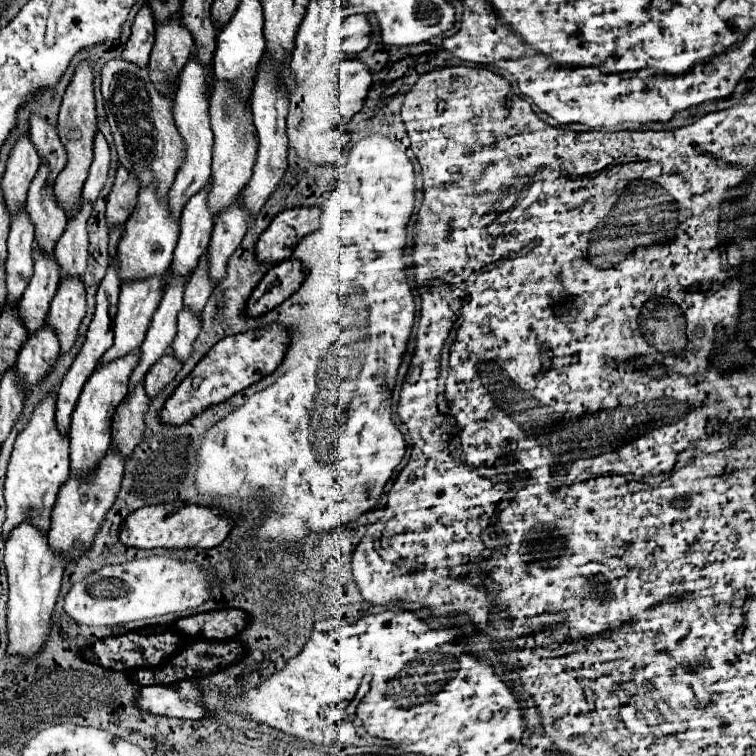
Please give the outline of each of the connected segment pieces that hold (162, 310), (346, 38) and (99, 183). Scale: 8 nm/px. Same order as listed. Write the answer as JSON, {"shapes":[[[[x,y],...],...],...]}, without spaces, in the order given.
{"shapes":[[[[171,269],[167,271],[169,275],[169,283],[165,287],[165,295],[163,301],[159,305],[159,309],[153,315],[153,323],[147,331],[145,341],[141,343],[141,361],[135,367],[133,375],[131,375],[131,383],[129,383],[129,391],[135,383],[139,383],[143,379],[143,375],[149,371],[149,367],[153,363],[157,363],[165,351],[169,349],[169,345],[175,339],[175,331],[177,331],[177,313],[183,309],[183,289],[185,289],[185,277],[175,277],[171,273]]],[[[363,13],[349,15],[343,21],[343,51],[347,55],[357,55],[369,45],[369,21]]],[[[101,131],[95,133],[93,139],[93,163],[89,167],[89,175],[83,183],[83,199],[95,201],[99,191],[103,189],[103,183],[107,179],[107,169],[109,169],[109,145],[107,139],[103,137]]]]}

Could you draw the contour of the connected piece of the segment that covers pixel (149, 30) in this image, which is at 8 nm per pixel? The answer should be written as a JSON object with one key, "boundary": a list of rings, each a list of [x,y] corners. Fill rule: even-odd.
{"boundary":[[[145,3],[137,17],[135,17],[135,23],[131,27],[131,37],[123,49],[123,59],[139,65],[139,67],[145,67],[149,63],[149,55],[151,55],[151,49],[153,49],[153,43],[155,43],[155,27],[153,27],[153,11],[149,7],[149,3]]]}

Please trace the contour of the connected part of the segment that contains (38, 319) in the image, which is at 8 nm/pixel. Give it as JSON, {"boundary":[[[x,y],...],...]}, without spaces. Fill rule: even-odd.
{"boundary":[[[33,249],[33,277],[19,301],[19,311],[23,317],[23,323],[29,331],[35,331],[43,325],[49,303],[55,297],[57,285],[59,285],[59,263],[53,255],[45,253],[43,249]]]}

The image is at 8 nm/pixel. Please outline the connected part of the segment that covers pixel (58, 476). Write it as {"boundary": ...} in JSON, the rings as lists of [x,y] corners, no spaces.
{"boundary":[[[47,393],[45,399],[35,407],[25,429],[17,435],[5,481],[5,501],[7,501],[7,519],[3,525],[3,537],[25,519],[25,511],[31,513],[31,523],[47,531],[51,523],[51,509],[57,499],[59,487],[67,481],[69,471],[69,433],[61,433],[55,423],[57,395]]]}

